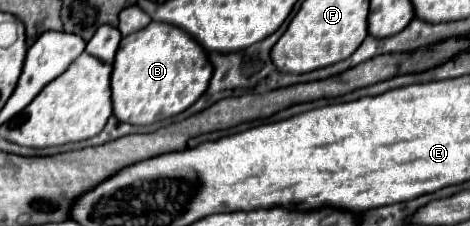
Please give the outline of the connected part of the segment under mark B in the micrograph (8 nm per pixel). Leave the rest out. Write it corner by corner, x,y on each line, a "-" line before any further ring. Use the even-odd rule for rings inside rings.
151,23
149,27
145,27
145,31
137,31
137,35
121,39
111,75
113,113
119,121
133,125
149,125
175,117
205,93
211,73
213,65
207,59
207,51
195,39
189,39
189,35
185,35
185,31
181,31
179,27
169,27
169,23

